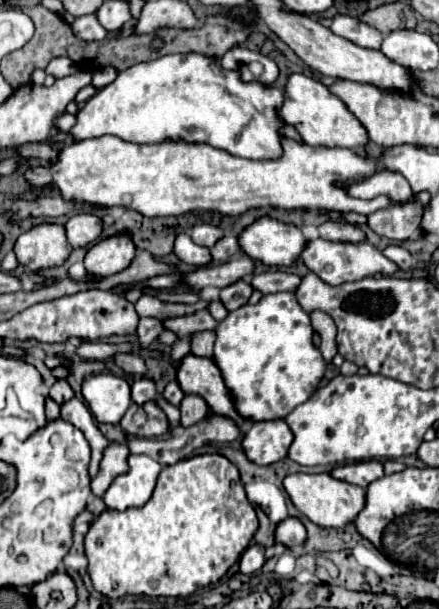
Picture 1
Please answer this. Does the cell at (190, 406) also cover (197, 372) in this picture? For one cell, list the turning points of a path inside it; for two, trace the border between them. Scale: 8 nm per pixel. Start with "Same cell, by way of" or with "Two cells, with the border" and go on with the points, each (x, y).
Two cells, with the border (186, 394), (195, 394), (203, 397), (203, 399), (205, 399), (205, 401), (207, 402), (207, 405), (209, 405), (209, 407), (211, 408), (212, 414)

